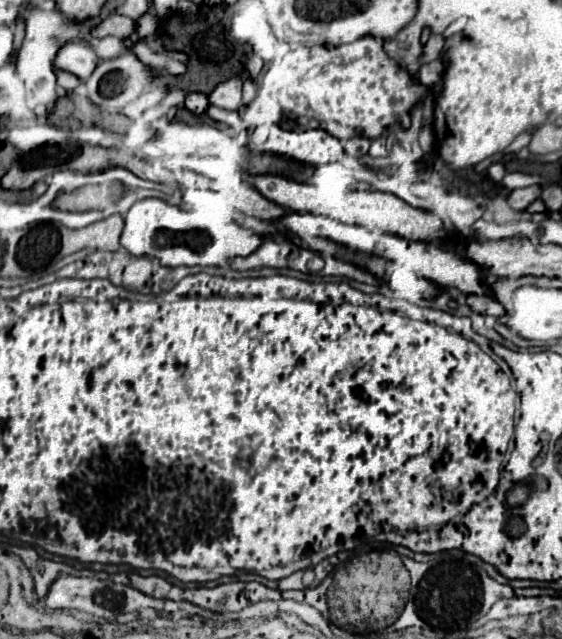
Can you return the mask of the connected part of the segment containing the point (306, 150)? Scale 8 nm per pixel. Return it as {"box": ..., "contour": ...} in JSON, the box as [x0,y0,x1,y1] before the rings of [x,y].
{"box":[274,128,344,166],"contour":[[[276,128],[276,134],[280,136],[280,144],[274,148],[274,154],[282,154],[312,166],[334,162],[344,156],[340,142],[320,128],[306,132],[284,132]]]}

